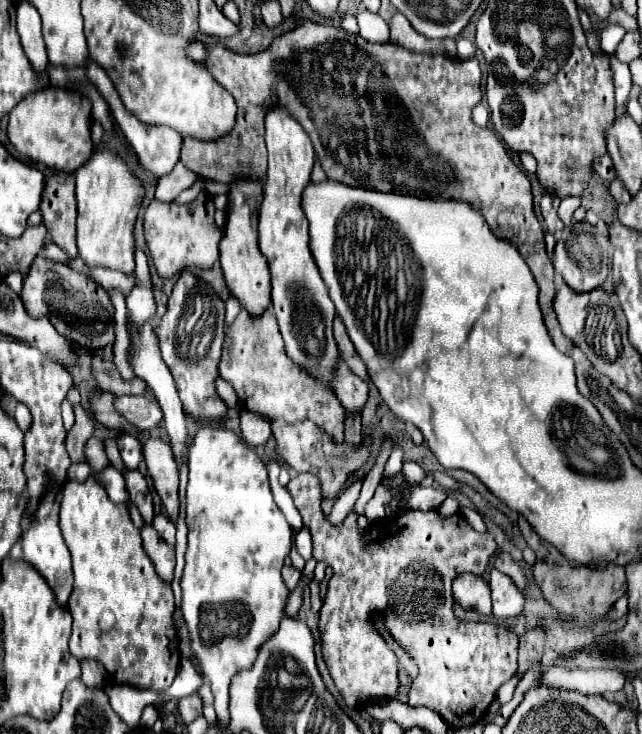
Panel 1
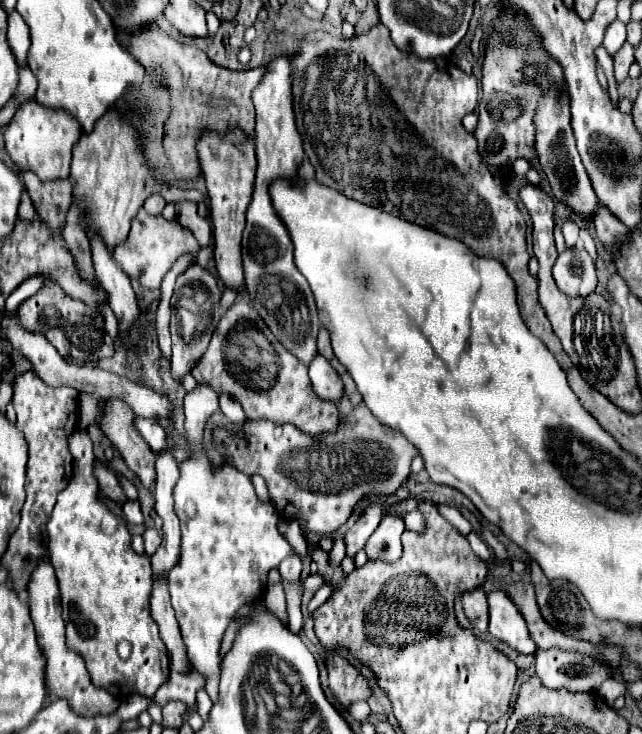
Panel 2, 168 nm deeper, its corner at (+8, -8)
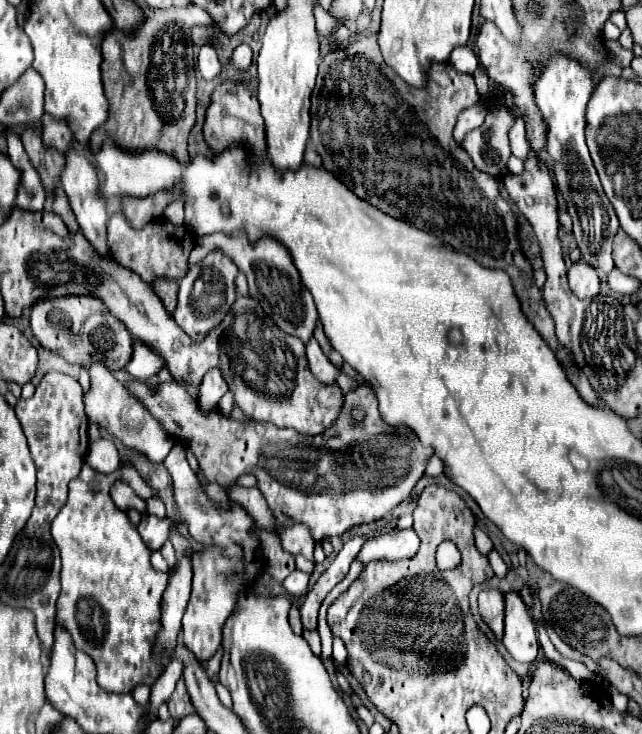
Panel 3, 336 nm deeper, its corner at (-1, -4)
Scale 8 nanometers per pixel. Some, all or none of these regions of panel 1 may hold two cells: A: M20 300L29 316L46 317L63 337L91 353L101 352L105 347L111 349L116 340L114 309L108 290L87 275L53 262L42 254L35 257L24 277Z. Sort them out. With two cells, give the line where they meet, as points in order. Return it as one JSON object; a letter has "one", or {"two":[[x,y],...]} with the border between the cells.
{"A":"one"}

